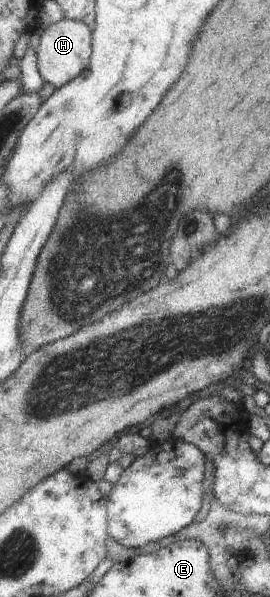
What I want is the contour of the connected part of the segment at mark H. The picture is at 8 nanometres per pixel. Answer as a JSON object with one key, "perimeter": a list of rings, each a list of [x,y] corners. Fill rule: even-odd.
{"perimeter":[[[64,17],[40,33],[37,56],[40,73],[46,82],[58,89],[89,69],[93,57],[93,30],[87,23]]]}

